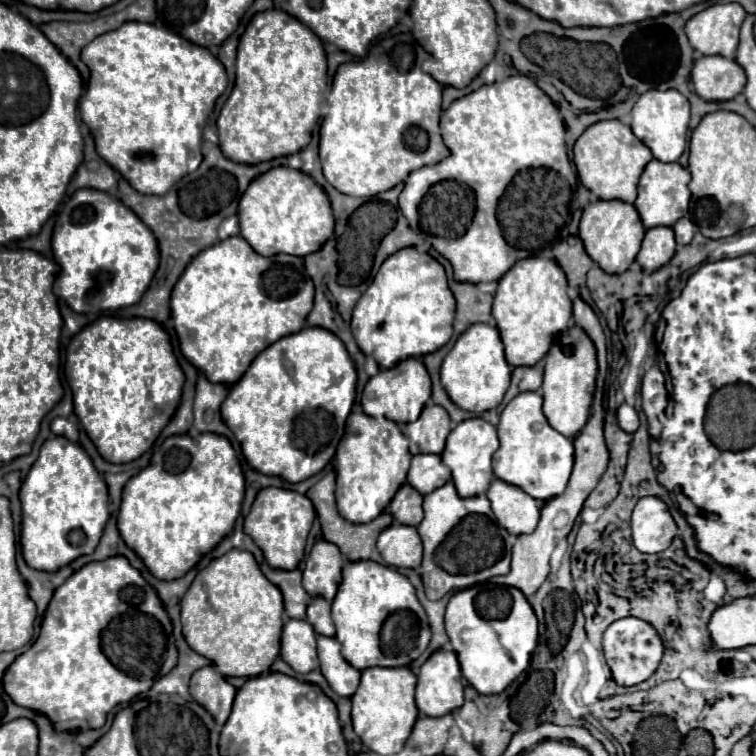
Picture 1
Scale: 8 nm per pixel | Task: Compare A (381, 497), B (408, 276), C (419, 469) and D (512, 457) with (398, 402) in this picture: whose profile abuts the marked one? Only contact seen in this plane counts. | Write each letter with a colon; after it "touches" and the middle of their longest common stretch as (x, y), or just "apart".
A: touches (378, 417)
B: touches (400, 361)
C: apart
D: apart

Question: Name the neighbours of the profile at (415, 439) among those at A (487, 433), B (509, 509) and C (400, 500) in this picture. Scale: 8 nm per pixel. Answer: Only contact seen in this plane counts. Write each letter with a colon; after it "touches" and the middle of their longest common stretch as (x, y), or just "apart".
A: touches (446, 439)
B: apart
C: apart

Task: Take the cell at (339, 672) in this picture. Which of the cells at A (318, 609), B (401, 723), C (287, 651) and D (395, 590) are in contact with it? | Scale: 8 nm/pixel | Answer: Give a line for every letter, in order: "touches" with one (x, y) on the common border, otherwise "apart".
A: touches (326, 635)
B: touches (358, 684)
C: touches (317, 652)
D: touches (344, 657)

